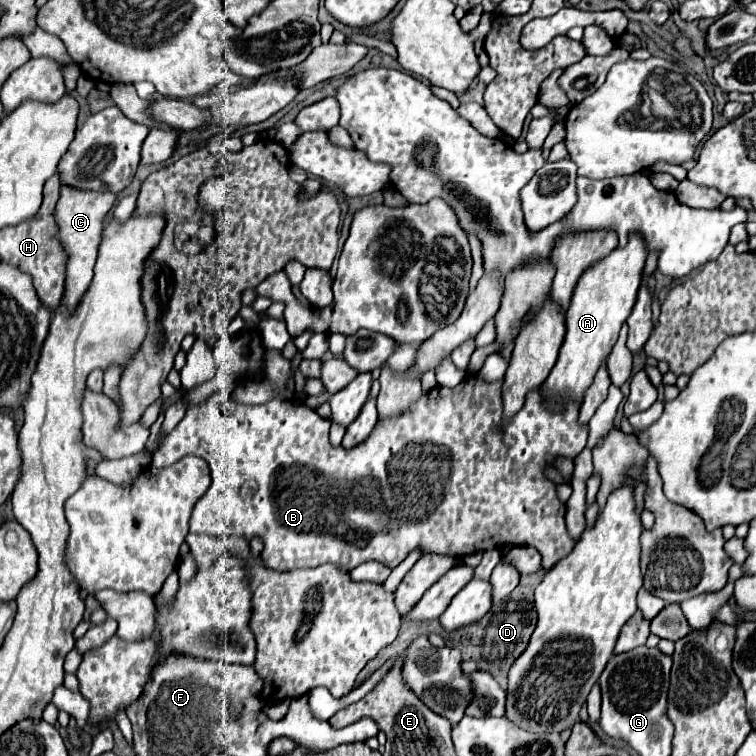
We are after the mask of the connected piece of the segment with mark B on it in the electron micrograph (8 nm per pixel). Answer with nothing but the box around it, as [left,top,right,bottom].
[152,329,587,571]

